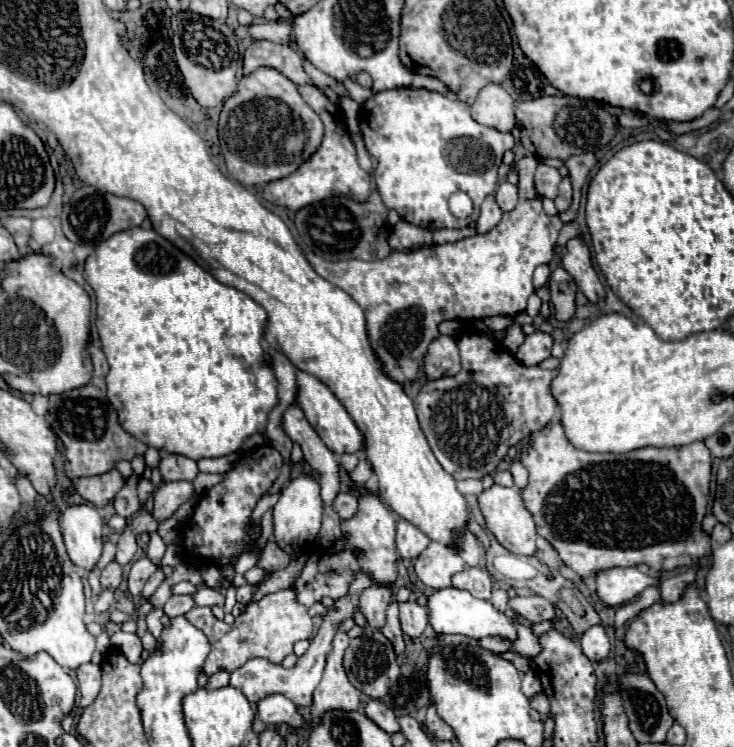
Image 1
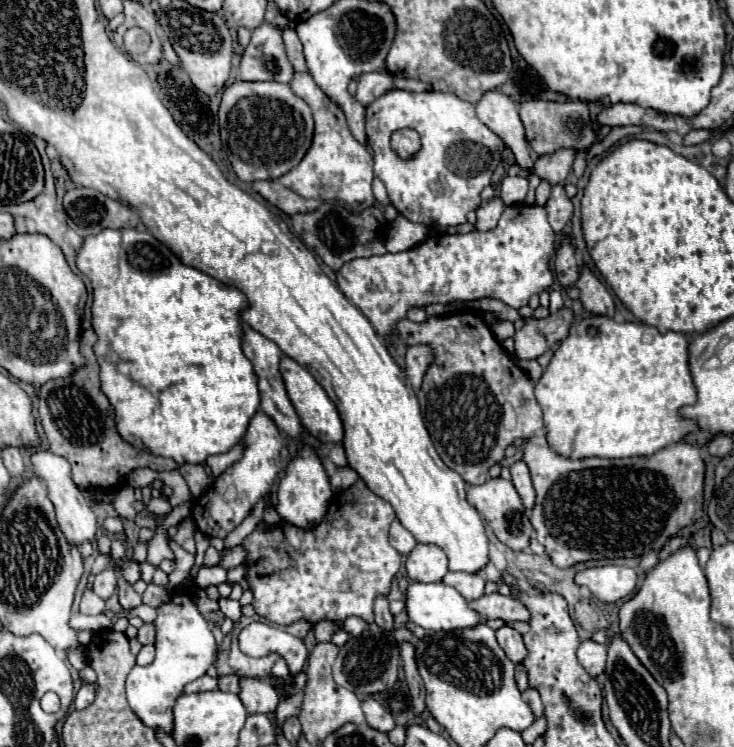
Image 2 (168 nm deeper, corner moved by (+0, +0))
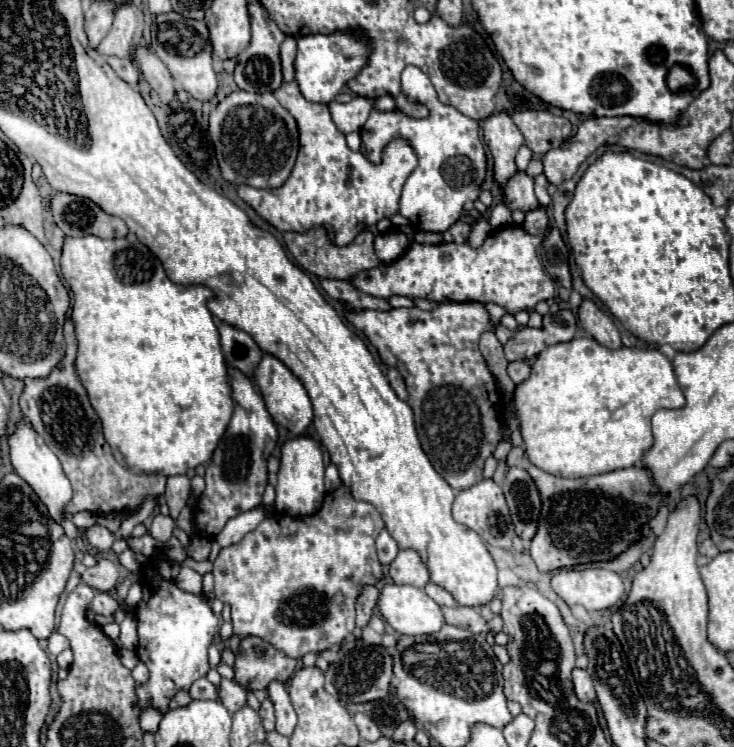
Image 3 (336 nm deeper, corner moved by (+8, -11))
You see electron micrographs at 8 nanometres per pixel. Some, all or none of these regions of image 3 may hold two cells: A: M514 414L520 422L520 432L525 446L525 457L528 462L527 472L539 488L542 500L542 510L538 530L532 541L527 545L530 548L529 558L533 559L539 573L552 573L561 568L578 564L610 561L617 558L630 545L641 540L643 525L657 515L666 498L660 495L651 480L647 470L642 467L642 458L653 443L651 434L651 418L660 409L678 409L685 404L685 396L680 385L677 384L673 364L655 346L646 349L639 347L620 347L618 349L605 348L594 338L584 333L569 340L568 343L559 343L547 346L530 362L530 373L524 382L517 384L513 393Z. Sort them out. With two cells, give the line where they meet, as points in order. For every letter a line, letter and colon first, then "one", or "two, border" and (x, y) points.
A: two, border (528, 464), (535, 465), (554, 475), (571, 478), (594, 475), (635, 464), (640, 465)

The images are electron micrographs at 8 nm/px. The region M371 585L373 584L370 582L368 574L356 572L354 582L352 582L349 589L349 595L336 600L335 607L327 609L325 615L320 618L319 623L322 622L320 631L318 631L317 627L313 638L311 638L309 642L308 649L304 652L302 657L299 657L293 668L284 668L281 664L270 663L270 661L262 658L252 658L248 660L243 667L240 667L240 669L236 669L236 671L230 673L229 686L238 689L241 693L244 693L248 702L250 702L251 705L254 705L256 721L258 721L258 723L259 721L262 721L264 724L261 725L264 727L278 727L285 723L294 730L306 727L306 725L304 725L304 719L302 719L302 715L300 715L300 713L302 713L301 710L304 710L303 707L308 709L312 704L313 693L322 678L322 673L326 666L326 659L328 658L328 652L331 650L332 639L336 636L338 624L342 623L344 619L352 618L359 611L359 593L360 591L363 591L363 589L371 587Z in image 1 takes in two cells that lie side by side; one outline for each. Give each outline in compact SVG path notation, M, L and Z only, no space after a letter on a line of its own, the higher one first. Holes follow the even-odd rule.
M356 572L354 582L349 589L349 595L336 600L335 607L327 609L325 615L320 618L319 623L322 622L320 631L317 627L313 638L309 642L308 649L302 657L299 657L293 668L284 668L281 664L270 663L270 661L262 658L252 658L243 667L230 673L229 686L244 693L251 705L267 697L267 695L278 693L292 701L296 708L304 710L303 707L306 707L308 709L313 701L314 690L316 690L322 678L328 652L331 650L332 639L336 636L338 624L342 623L344 619L352 618L359 611L359 593L363 589L371 587L371 585L373 584L370 582L368 574Z
M274 693L267 695L257 701L254 704L254 710L256 712L256 721L262 721L261 724L264 727L267 726L281 726L286 724L287 726L298 730L304 728L304 719L302 719L301 709L296 708L296 705L292 704L292 701L284 697L284 695Z

